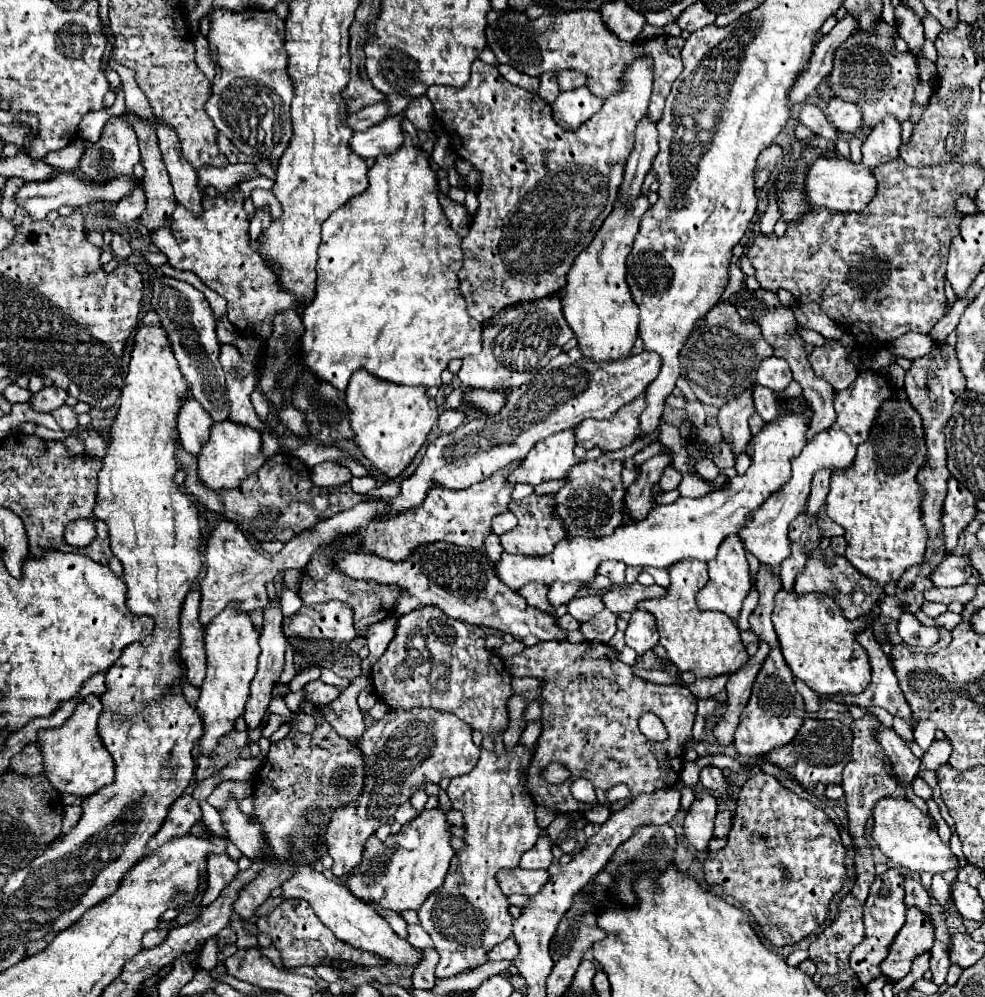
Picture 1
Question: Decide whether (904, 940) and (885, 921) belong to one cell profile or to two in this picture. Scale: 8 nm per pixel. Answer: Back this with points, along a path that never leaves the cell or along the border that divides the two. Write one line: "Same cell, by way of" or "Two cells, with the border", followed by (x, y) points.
Two cells, with the border (882, 976), (880, 964), (887, 957), (889, 945), (893, 942), (895, 935), (905, 924), (906, 909)

